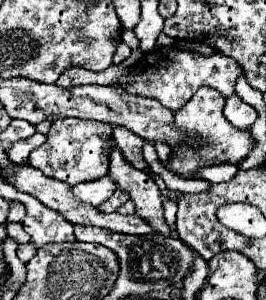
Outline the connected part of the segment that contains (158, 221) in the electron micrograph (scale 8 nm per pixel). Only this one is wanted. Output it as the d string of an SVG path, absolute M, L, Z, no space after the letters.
M114 149L110 155L110 171L108 173L112 179L116 179L116 183L122 191L130 193L130 199L136 205L136 215L142 217L144 221L150 221L150 225L160 235L172 237L168 225L166 225L166 219L164 219L160 189L154 183L152 175L128 165L122 159L122 153L118 149Z

